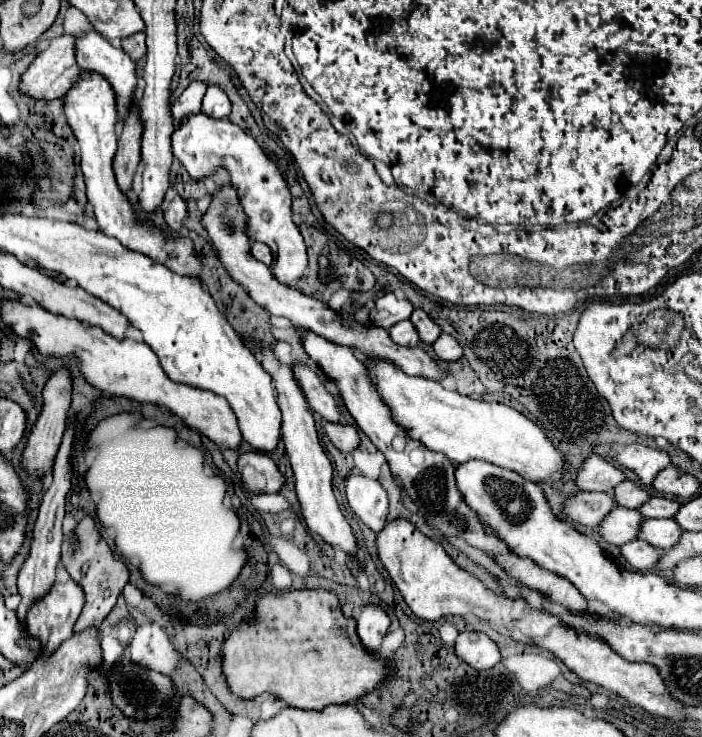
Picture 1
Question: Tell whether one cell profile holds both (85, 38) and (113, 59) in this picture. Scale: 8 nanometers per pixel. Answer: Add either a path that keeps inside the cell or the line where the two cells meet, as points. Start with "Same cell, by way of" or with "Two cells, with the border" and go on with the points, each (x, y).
Same cell, by way of (113, 58)

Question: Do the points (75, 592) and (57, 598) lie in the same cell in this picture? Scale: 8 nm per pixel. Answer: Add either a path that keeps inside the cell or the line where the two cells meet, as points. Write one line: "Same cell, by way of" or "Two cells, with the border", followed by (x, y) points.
Same cell, by way of (68, 602)

